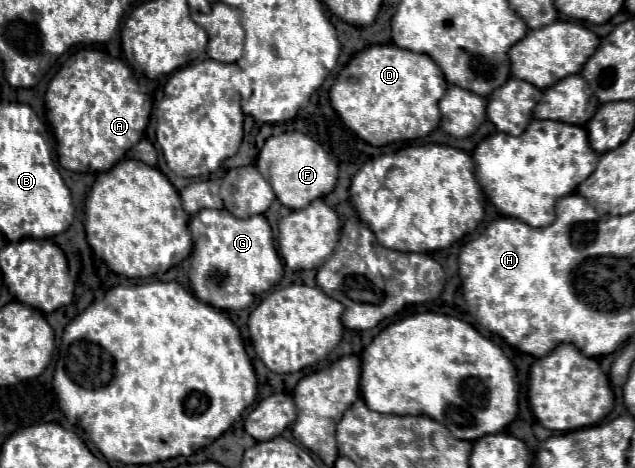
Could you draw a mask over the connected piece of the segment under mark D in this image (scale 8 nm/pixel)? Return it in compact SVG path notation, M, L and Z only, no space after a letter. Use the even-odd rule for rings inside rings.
M377 44L357 52L331 86L331 106L343 124L371 146L405 142L427 136L439 124L439 100L447 90L443 72L427 54L403 50L395 44ZM355 76L357 82L349 78Z

